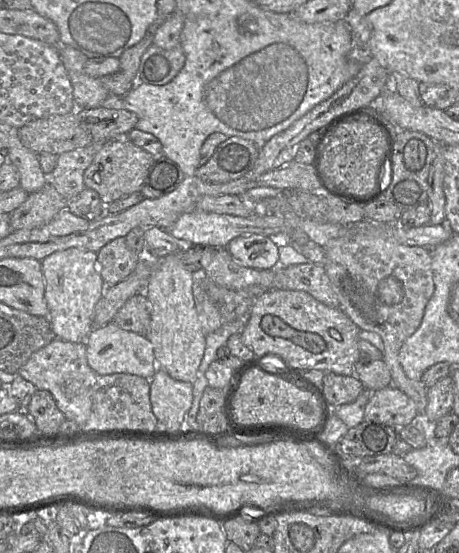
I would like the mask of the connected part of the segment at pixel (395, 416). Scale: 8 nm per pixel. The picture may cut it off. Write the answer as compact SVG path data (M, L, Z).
M396 387L373 391L364 411L364 421L405 427L418 417L415 402Z

